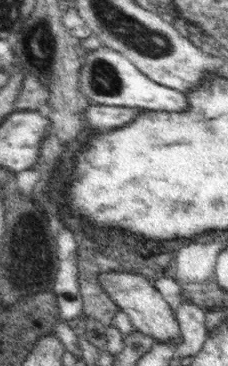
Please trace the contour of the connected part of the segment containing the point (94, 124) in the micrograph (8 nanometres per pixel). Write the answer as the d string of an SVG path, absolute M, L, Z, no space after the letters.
M87 105L84 110L84 122L91 128L110 130L131 122L143 109L125 106Z

